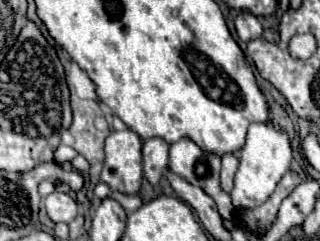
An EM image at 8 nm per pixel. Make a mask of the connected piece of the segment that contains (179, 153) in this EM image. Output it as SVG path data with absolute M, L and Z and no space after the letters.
M176 141L170 145L168 169L174 175L186 179L190 185L200 187L204 193L208 193L216 201L218 211L224 219L230 219L234 215L230 195L220 189L218 181L220 157L204 153L192 141Z

